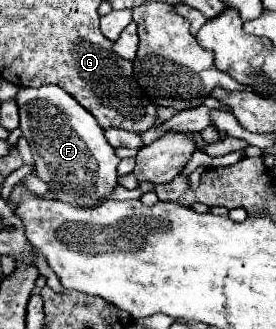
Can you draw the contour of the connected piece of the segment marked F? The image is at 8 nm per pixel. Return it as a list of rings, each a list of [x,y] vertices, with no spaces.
[[[44,85],[40,89],[20,89],[16,95],[16,103],[20,109],[22,137],[28,141],[36,161],[34,173],[48,185],[48,193],[52,193],[54,199],[76,207],[96,207],[114,193],[118,185],[116,165],[120,163],[120,159],[116,157],[114,147],[106,141],[104,129],[96,123],[94,115],[90,115],[72,95],[68,95],[58,85]]]

